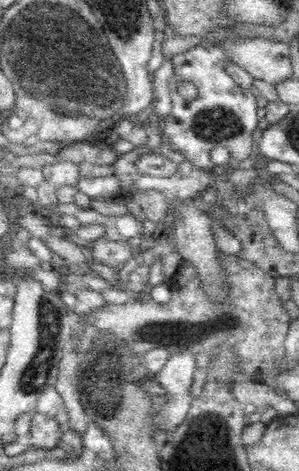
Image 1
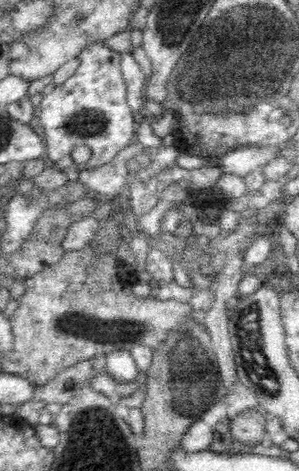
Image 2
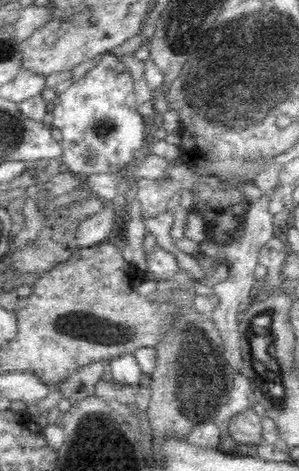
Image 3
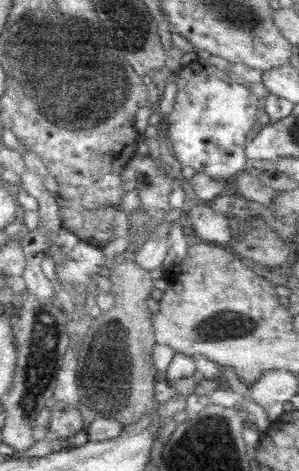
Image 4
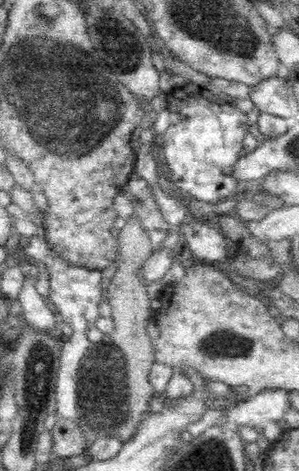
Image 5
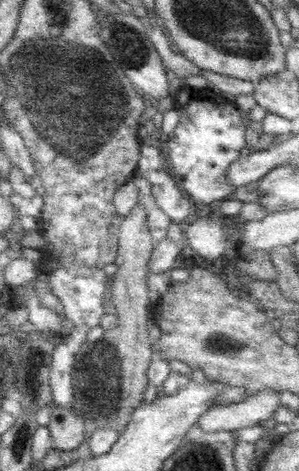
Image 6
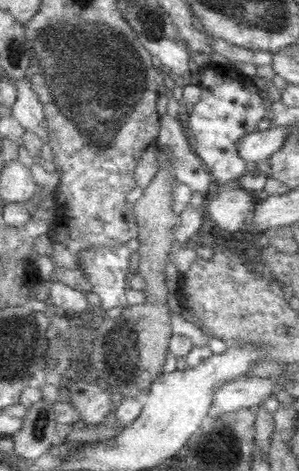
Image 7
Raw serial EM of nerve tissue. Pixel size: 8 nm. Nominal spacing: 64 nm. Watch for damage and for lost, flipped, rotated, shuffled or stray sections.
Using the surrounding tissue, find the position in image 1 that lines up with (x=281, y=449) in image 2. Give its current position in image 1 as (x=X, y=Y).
(x=21, y=452)

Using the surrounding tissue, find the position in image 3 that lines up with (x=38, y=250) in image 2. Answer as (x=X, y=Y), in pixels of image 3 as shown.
(x=48, y=249)

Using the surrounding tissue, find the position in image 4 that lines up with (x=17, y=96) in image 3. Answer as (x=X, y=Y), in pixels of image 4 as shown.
(x=293, y=96)

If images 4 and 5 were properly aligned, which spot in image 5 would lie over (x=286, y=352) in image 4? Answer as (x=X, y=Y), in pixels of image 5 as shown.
(x=282, y=370)

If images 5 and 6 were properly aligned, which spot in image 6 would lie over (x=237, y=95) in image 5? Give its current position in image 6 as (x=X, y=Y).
(x=242, y=96)

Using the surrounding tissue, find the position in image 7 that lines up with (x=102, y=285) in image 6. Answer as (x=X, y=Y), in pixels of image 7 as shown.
(x=122, y=259)

